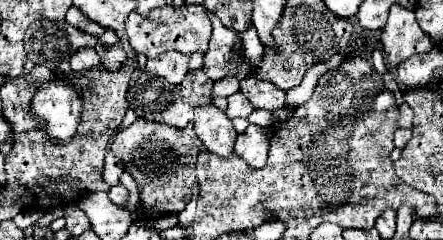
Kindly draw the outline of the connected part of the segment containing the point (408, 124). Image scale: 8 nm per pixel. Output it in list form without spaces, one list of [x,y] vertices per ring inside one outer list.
[[[406,103],[399,106],[399,118],[398,118],[398,126],[399,128],[407,129],[412,127],[413,123],[413,111],[410,106]]]

